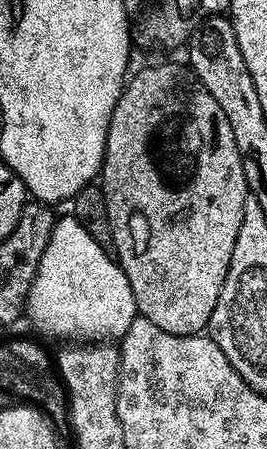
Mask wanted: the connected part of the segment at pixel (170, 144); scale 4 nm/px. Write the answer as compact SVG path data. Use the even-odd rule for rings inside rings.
M155 63L152 67L141 68L136 75L134 72L126 80L121 97L113 109L113 117L109 121L101 186L109 213L109 225L113 229L115 255L125 277L129 277L136 312L142 318L153 321L157 329L165 329L165 333L197 335L208 330L213 309L217 309L217 297L221 297L221 285L225 285L229 261L233 261L233 245L237 245L237 229L241 229L241 217L245 217L245 201L249 198L249 192L243 158L237 149L237 141L233 141L233 129L229 129L229 117L225 117L221 105L213 101L213 93L209 93L209 89L205 89L205 85L201 85L186 66L183 67L178 67L175 63Z

